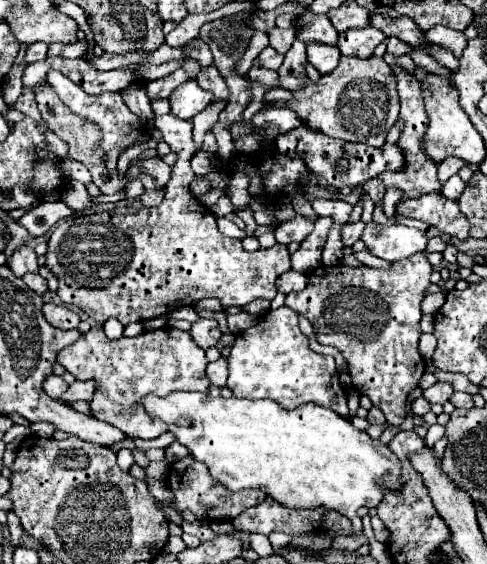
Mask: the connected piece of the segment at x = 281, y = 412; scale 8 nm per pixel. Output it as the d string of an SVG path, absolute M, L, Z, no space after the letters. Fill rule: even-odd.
M174 391L168 397L156 397L150 393L140 401L140 405L150 417L168 425L168 431L176 437L176 441L188 447L190 455L210 469L210 475L216 483L230 491L260 489L292 509L314 509L320 505L336 509L350 519L352 536L363 534L362 520L356 511L360 507L376 507L382 501L382 489L376 485L376 481L384 477L386 487L400 487L398 457L394 457L394 453L380 441L370 439L366 433L358 431L348 419L320 405L302 405L300 409L286 411L270 399L224 399L190 391ZM180 421L188 421L188 427L180 425Z

